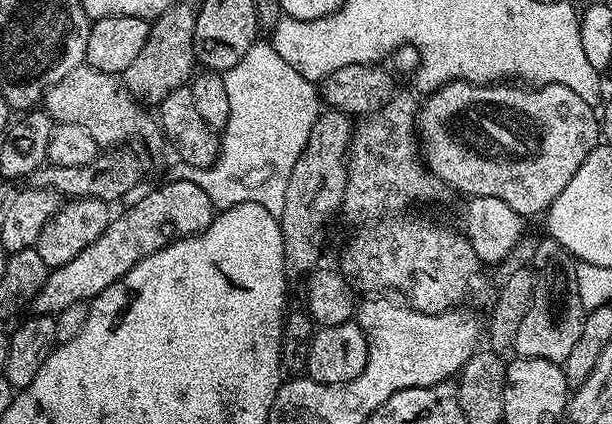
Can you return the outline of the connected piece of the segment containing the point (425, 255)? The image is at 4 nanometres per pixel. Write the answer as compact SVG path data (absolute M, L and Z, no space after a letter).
M396 92L384 109L362 118L354 126L342 212L347 213L348 219L355 225L375 225L379 221L379 229L357 230L351 242L344 247L337 265L352 289L360 294L379 295L384 291L404 293L399 295L405 298L411 308L422 313L443 313L456 308L460 304L459 300L470 291L471 280L478 275L481 262L462 231L454 233L431 221L410 221L403 214L410 205L418 201L435 201L445 192L443 182L431 174L431 170L421 160L421 149L417 144L417 118L421 105L418 100L415 102L416 94L411 93Z

